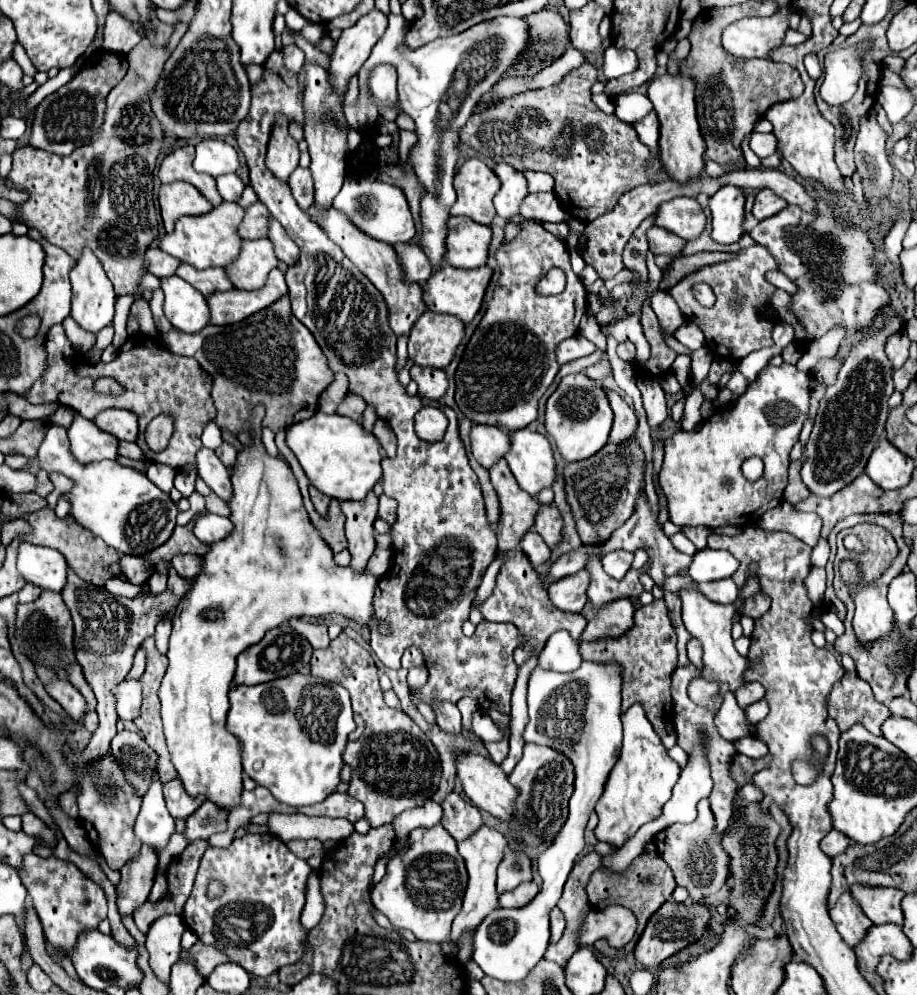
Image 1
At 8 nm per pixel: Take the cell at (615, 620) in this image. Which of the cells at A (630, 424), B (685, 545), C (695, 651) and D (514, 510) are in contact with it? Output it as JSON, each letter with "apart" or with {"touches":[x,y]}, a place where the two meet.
{"A":"apart","B":"apart","C":"apart","D":"apart"}

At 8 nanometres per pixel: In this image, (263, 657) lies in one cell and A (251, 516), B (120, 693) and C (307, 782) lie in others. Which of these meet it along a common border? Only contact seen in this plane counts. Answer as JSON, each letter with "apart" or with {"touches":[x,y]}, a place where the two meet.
{"A":{"touches":[251,645]},"B":"apart","C":{"touches":[266,681]}}

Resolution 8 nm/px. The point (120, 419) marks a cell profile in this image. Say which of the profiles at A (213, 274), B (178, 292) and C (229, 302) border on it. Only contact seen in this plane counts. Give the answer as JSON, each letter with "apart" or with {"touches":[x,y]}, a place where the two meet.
{"A":"apart","B":"apart","C":"apart"}

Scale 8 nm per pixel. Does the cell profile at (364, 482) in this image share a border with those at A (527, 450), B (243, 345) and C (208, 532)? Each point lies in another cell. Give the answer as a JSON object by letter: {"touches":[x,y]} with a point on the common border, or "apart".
{"A":"apart","B":{"touches":[301,421]},"C":"apart"}

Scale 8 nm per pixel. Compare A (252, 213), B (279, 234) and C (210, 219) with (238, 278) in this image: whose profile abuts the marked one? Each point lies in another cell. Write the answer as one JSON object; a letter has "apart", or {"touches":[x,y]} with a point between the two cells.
{"A":{"touches":[255,239]},"B":{"touches":[273,248]},"C":{"touches":[237,257]}}

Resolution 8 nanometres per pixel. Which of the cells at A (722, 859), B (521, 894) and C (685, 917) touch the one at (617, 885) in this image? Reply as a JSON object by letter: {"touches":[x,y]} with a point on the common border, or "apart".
{"A":{"touches":[668,867]},"B":"apart","C":{"touches":[651,915]}}

